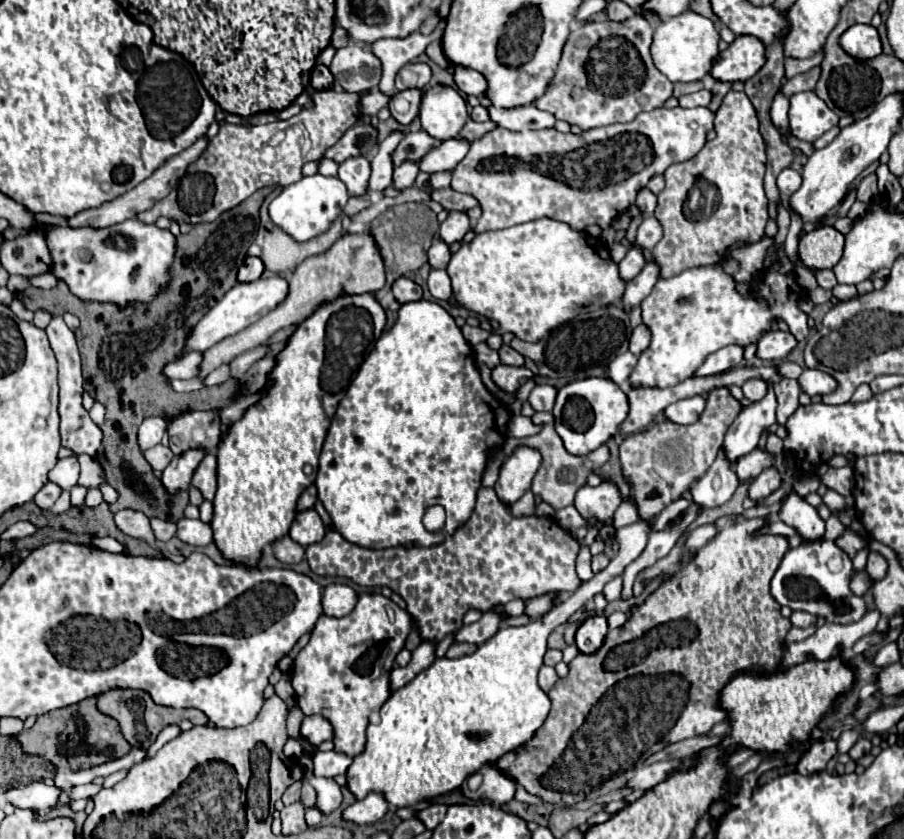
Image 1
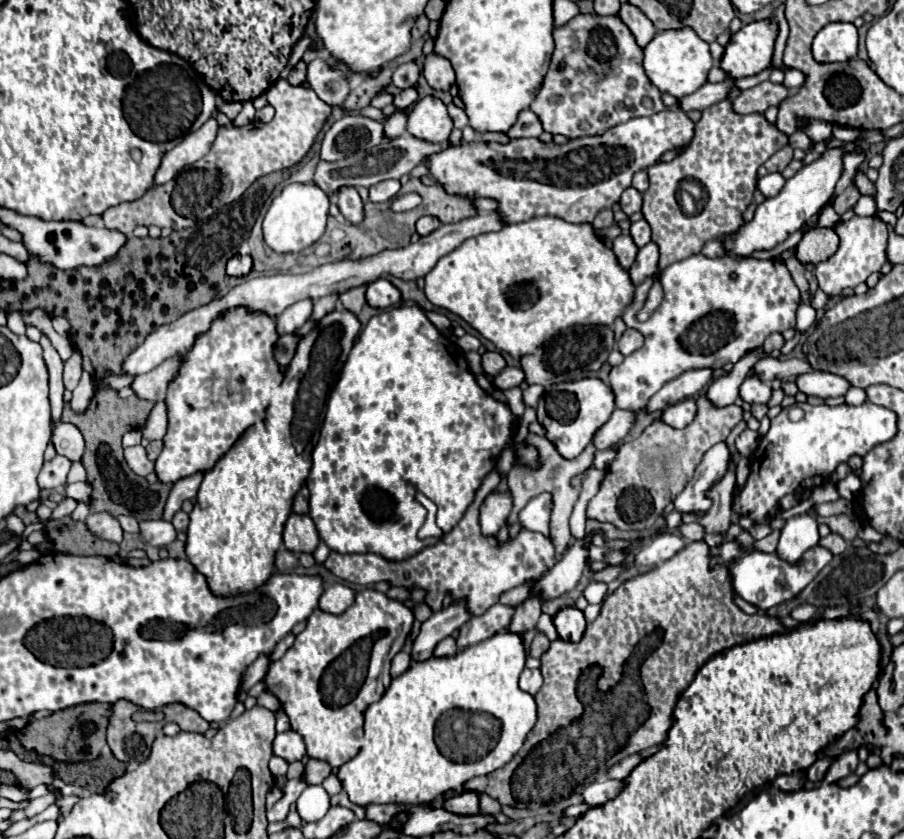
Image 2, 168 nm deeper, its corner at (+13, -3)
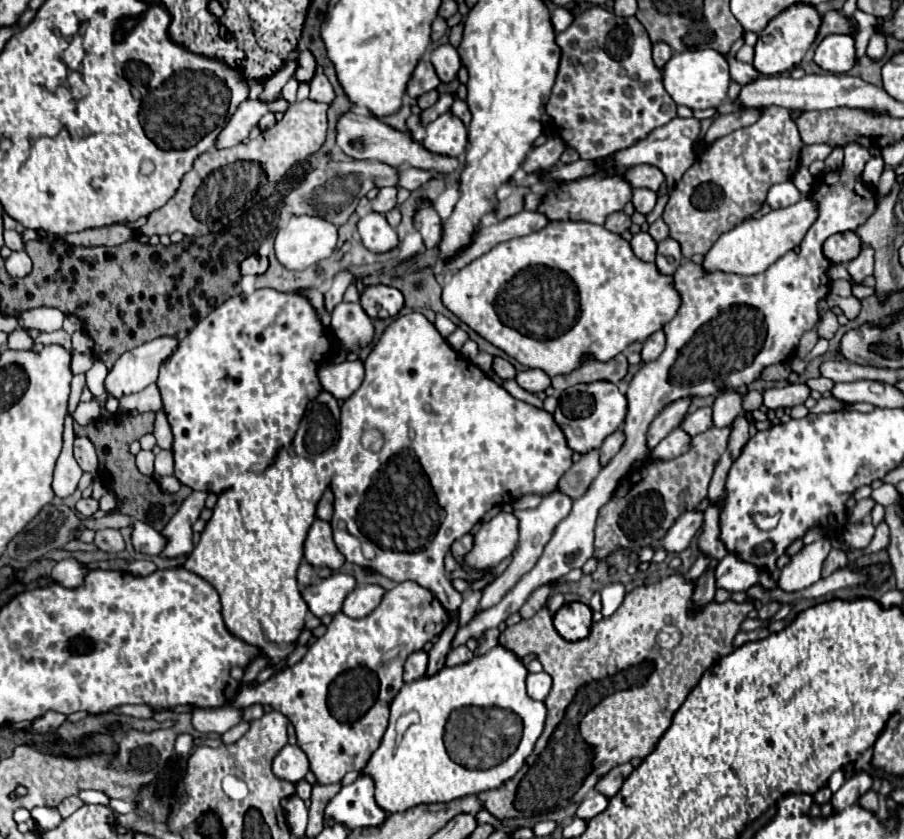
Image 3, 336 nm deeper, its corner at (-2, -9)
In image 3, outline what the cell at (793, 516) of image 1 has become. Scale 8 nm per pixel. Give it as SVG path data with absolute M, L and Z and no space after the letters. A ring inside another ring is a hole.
M827 538L805 544L795 556L791 556L789 564L781 570L779 588L785 592L797 592L819 582L821 568L829 550L831 550L831 542Z

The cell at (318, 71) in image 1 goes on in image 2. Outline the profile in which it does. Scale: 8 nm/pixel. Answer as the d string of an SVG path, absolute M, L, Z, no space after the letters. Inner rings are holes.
M300 60L292 70L290 70L290 76L288 76L288 82L292 86L300 86L306 82L306 64Z

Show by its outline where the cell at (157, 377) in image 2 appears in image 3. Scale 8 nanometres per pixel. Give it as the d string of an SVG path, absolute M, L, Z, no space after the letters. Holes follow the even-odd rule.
M151 384L147 388L143 388L141 392L123 396L119 400L119 408L123 412L131 412L131 410L137 410L137 412L151 412L151 410L159 412L159 410L163 410L163 398L159 394L159 386Z

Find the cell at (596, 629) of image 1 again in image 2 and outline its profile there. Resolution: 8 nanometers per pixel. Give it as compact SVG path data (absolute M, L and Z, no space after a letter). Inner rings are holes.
M562 608L552 620L554 620L554 626L562 640L580 642L584 628L586 628L586 620L578 608Z

